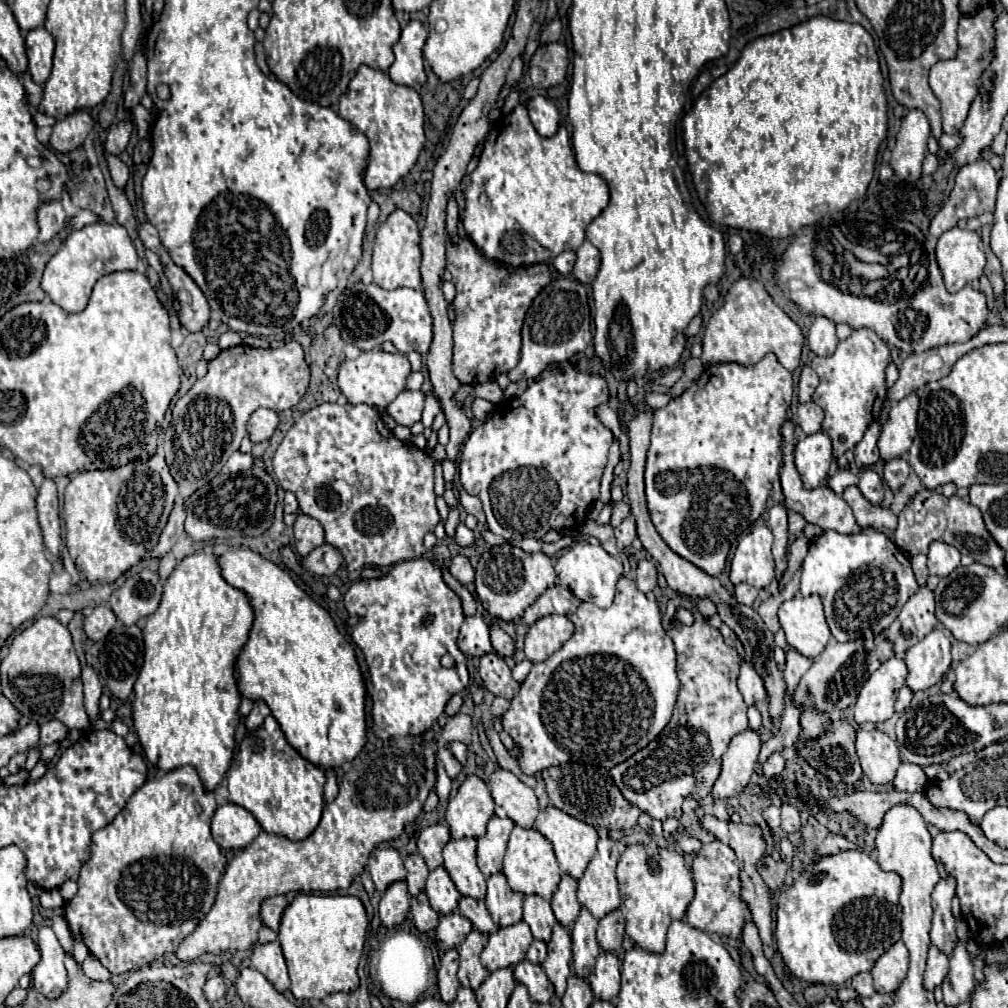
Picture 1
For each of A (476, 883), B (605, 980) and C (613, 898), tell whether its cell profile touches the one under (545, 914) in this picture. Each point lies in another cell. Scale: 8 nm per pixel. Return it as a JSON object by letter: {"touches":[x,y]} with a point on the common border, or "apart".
{"A":"apart","B":"apart","C":"apart"}

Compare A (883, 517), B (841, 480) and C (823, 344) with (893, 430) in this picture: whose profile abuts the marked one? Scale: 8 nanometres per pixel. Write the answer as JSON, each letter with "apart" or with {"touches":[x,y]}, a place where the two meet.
{"A":"apart","B":"apart","C":"apart"}

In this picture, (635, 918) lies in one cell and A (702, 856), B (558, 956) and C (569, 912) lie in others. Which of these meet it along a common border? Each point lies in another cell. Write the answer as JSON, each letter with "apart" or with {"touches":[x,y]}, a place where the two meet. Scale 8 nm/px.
{"A":{"touches":[694,892]},"B":"apart","C":"apart"}

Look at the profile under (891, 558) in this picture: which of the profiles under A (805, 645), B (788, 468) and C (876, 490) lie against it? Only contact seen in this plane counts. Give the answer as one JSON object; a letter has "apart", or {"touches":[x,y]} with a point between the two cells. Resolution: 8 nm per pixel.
{"A":{"touches":[822,609]},"B":{"touches":[842,532]},"C":"apart"}

